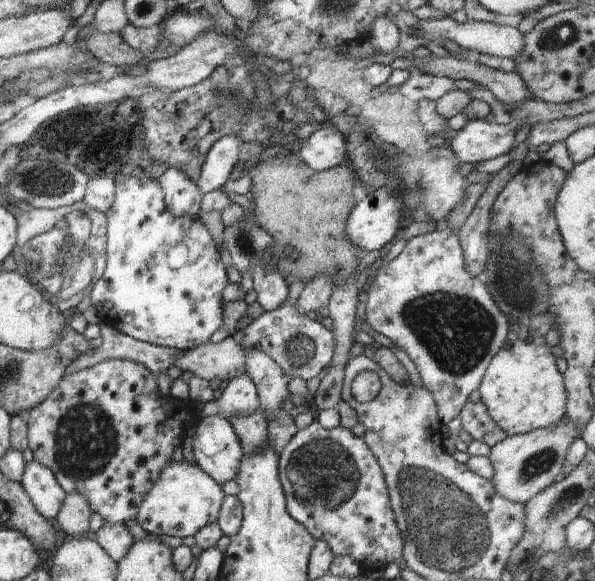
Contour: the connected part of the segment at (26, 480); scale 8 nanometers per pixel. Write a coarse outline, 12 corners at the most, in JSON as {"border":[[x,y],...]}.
{"border":[[26,464],[21,485],[44,518],[57,517],[67,494],[49,468]]}

